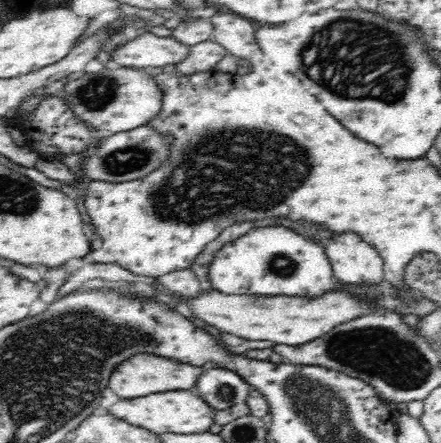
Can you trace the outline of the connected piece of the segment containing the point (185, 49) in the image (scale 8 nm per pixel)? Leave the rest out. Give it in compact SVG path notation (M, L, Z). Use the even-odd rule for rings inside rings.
M145 32L132 42L126 42L124 46L116 48L114 54L114 66L152 68L164 68L178 65L186 60L192 52L192 45L180 42L170 37L160 37Z

